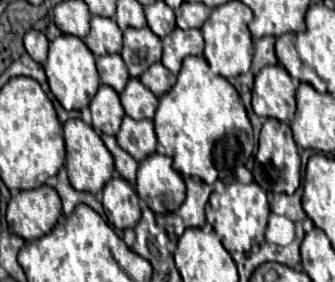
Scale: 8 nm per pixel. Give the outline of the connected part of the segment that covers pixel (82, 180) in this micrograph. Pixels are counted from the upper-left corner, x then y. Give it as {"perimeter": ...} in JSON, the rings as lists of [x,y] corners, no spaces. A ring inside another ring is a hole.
{"perimeter":[[[69,119],[63,125],[63,133],[65,133],[65,149],[67,149],[67,159],[65,159],[65,167],[69,173],[69,181],[77,191],[89,191],[93,195],[97,195],[103,185],[113,177],[113,155],[109,153],[109,149],[105,147],[105,143],[101,141],[99,133],[83,123],[81,119]]]}

